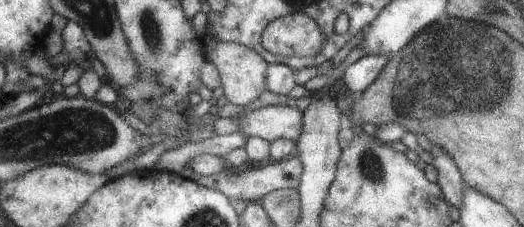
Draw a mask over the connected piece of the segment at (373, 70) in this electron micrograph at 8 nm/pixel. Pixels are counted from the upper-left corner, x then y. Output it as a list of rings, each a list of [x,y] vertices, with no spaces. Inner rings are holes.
[[[367,53],[367,55],[357,59],[355,63],[349,65],[343,71],[343,75],[341,75],[343,83],[354,95],[362,93],[363,89],[369,87],[369,83],[374,81],[375,77],[381,73],[381,69],[383,69],[387,61],[385,55]]]

